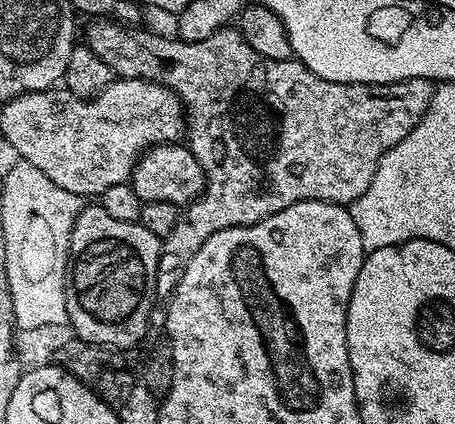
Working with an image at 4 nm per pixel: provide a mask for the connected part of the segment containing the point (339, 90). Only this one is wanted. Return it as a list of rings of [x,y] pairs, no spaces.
[[[94,18],[87,24],[90,25],[87,26],[86,37],[84,37],[86,47],[91,48],[104,62],[108,62],[108,66],[113,70],[115,77],[123,80],[147,80],[149,84],[159,84],[165,88],[170,88],[182,99],[182,107],[186,113],[188,147],[192,154],[196,154],[196,162],[200,162],[200,166],[206,175],[206,189],[202,191],[202,195],[181,209],[172,234],[168,234],[162,240],[162,253],[160,254],[160,262],[156,266],[156,290],[154,291],[155,297],[162,302],[169,301],[170,297],[174,295],[175,286],[180,282],[180,278],[184,278],[184,270],[188,270],[188,262],[192,262],[192,258],[196,258],[200,246],[204,246],[204,242],[208,242],[208,238],[212,238],[212,234],[220,234],[220,230],[243,228],[249,224],[255,224],[288,206],[296,206],[296,202],[312,202],[315,200],[316,202],[328,202],[329,204],[341,204],[343,206],[354,204],[356,198],[360,198],[368,190],[368,186],[372,186],[372,178],[376,178],[376,166],[380,166],[382,155],[388,150],[392,150],[392,146],[396,146],[404,138],[408,138],[408,134],[414,132],[414,127],[422,123],[426,117],[428,106],[434,97],[436,87],[435,81],[424,78],[397,80],[395,84],[328,82],[328,78],[320,78],[320,74],[312,74],[312,70],[308,70],[308,66],[304,66],[296,58],[273,60],[256,54],[256,50],[252,50],[252,46],[248,46],[248,42],[244,40],[241,32],[234,26],[220,28],[200,42],[188,42],[187,40],[179,40],[173,35],[170,35],[171,37],[157,36],[154,32],[145,32],[145,27],[120,24],[118,21],[109,18]]]

